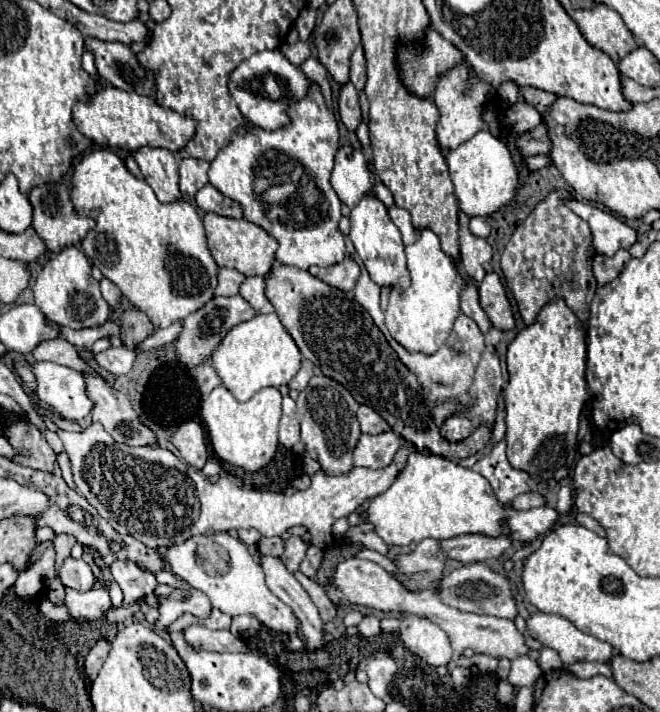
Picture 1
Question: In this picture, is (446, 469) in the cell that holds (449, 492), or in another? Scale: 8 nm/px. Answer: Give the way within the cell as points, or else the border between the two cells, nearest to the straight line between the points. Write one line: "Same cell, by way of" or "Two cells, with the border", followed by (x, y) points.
Same cell, by way of (455, 479)

